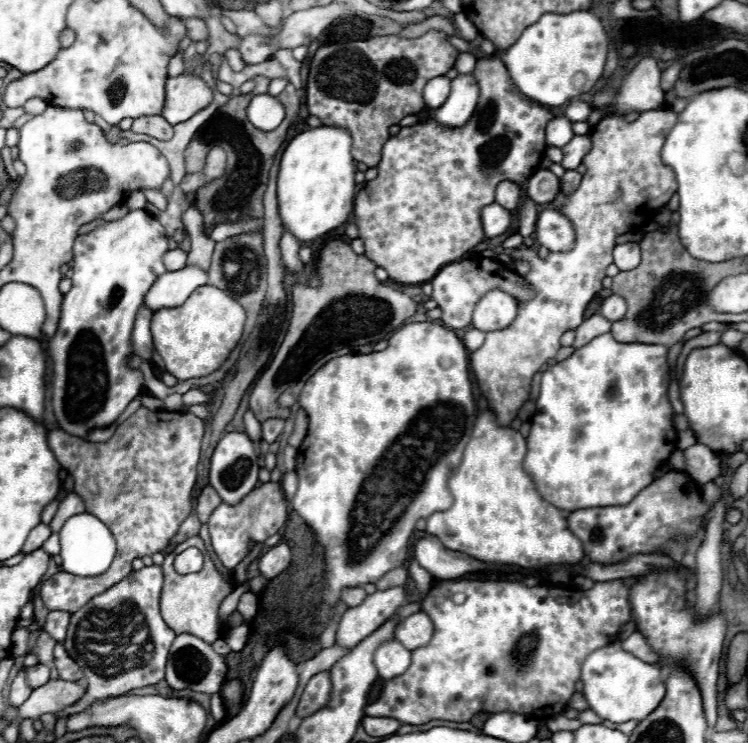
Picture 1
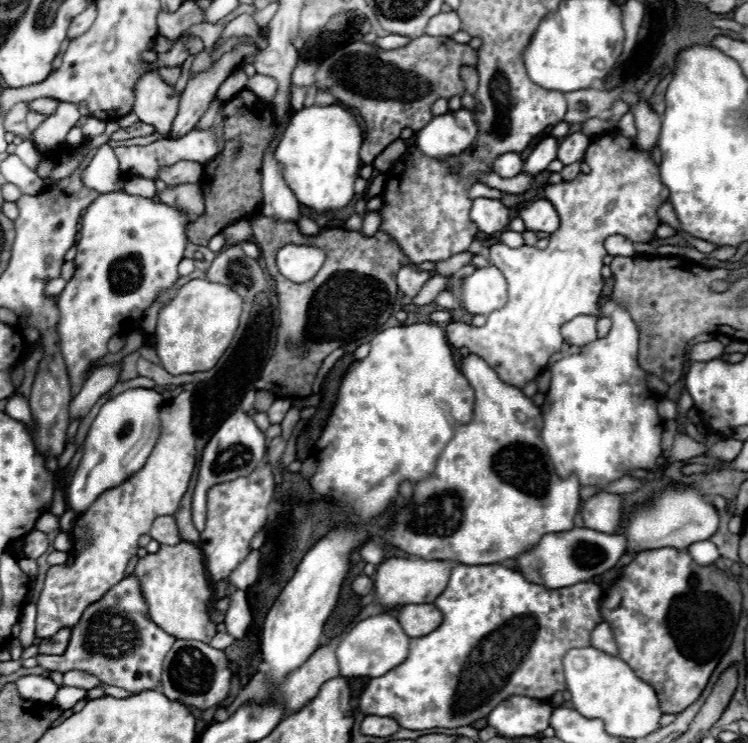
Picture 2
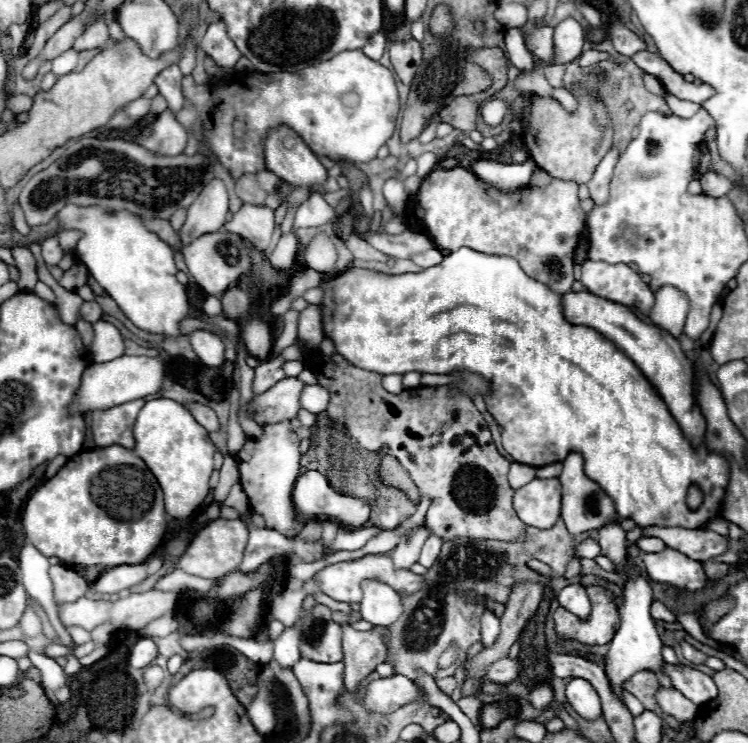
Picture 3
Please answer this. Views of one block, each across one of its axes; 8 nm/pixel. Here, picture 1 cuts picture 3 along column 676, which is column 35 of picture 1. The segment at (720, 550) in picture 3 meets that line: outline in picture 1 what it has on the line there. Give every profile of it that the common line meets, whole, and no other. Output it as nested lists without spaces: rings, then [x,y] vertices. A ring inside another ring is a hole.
[[[46,524],[36,526],[36,530],[32,530],[32,532],[28,534],[26,544],[24,544],[22,552],[24,552],[24,554],[30,554],[30,552],[34,552],[34,550],[42,548],[42,544],[48,540],[48,536],[50,536],[50,528],[48,528]]]

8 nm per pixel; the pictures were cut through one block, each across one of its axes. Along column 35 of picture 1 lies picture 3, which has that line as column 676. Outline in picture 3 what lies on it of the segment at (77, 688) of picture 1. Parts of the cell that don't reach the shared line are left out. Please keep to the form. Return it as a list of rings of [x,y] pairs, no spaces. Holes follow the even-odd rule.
[[[660,688],[658,694],[656,694],[656,698],[658,698],[660,708],[662,708],[666,714],[674,716],[678,722],[694,720],[698,706],[696,706],[694,702],[690,702],[688,698],[684,698],[678,690],[676,690],[676,694],[670,694],[670,690]]]

